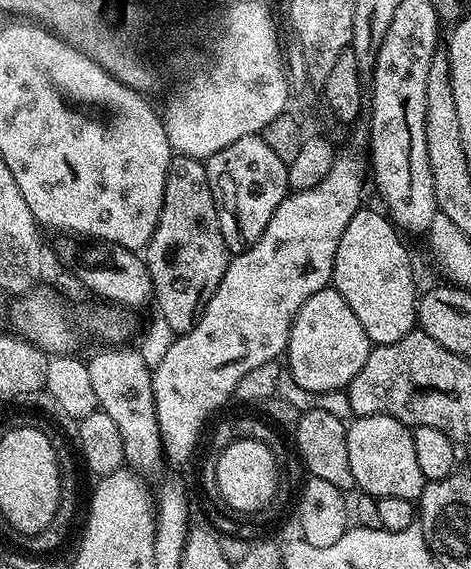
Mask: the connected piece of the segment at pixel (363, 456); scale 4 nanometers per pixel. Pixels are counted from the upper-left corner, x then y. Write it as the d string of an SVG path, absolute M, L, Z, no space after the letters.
M386 414L354 417L345 431L345 447L353 477L352 485L358 486L357 490L362 495L375 499L383 496L403 496L403 500L420 499L426 480L423 472L419 472L410 427Z

